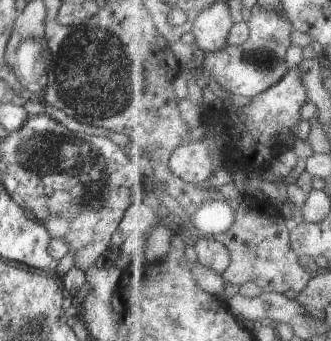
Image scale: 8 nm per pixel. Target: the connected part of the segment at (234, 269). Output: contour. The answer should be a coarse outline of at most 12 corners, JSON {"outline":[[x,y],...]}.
{"outline":[[266,197],[230,199],[228,283],[297,295],[314,277]]}

